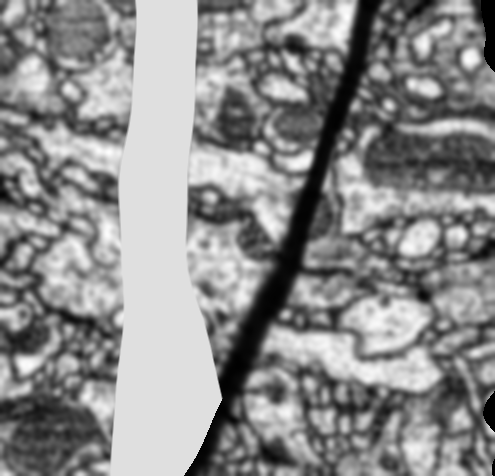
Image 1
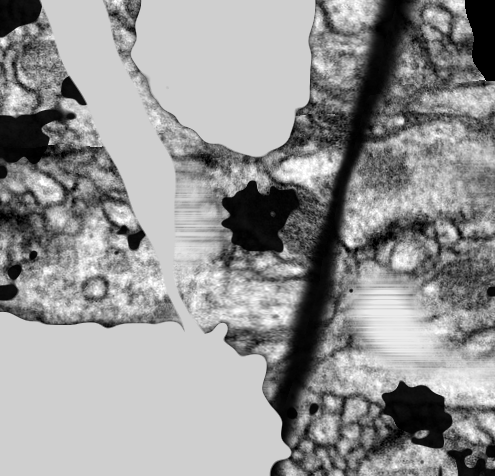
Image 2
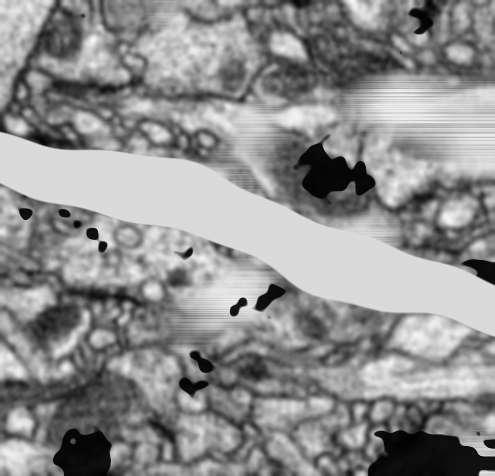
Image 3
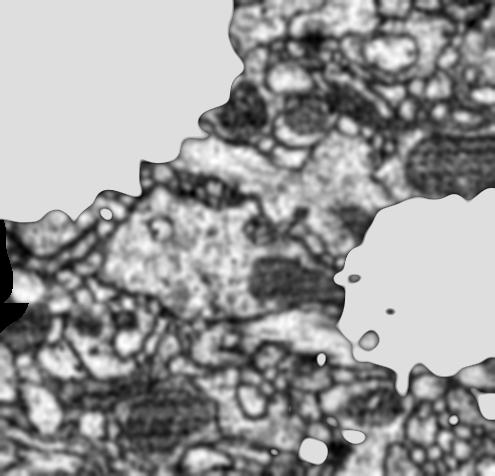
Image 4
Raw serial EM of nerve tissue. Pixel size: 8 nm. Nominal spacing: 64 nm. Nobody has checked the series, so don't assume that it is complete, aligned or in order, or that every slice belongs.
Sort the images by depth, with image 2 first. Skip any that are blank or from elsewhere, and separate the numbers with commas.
2, 3, 1, 4

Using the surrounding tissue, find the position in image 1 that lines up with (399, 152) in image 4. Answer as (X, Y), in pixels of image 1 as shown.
(354, 144)

